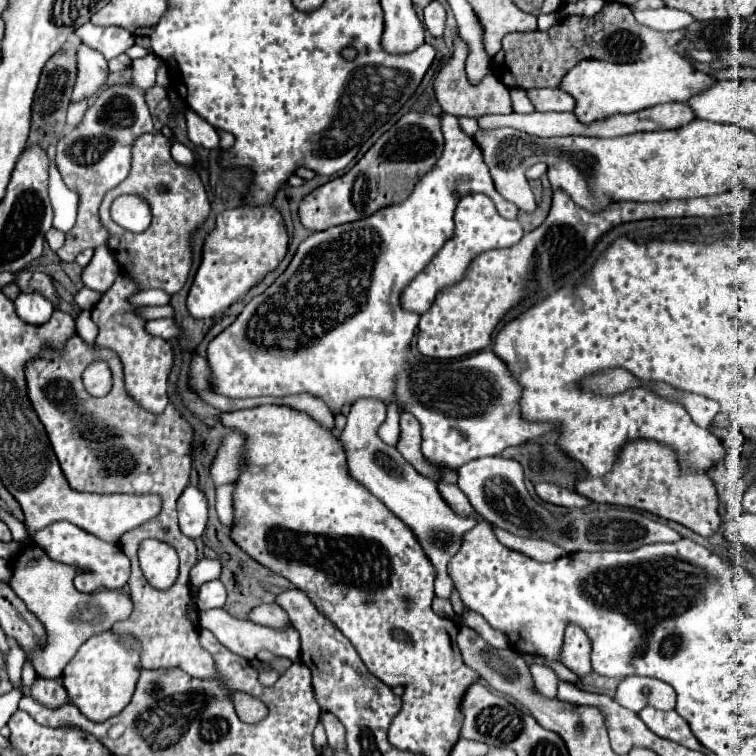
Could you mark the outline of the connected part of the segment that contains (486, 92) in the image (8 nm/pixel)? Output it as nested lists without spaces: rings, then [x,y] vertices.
[[[455,35],[453,39],[453,53],[449,57],[449,61],[441,67],[441,71],[435,77],[433,89],[435,89],[435,97],[441,105],[441,109],[449,115],[467,115],[467,117],[481,117],[481,115],[489,115],[489,113],[511,113],[511,99],[509,99],[509,89],[495,75],[487,75],[479,85],[471,85],[465,77],[465,59],[467,59],[467,43],[463,39],[459,39],[459,35]]]

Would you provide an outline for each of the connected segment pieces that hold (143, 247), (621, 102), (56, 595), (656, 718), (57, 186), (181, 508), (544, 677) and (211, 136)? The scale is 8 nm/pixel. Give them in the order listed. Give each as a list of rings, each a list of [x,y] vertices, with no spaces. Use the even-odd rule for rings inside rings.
[[[145,133],[135,139],[131,149],[131,173],[127,181],[121,181],[111,193],[103,197],[99,207],[101,225],[109,231],[107,247],[113,253],[119,269],[137,283],[139,291],[145,289],[163,289],[169,295],[179,293],[185,285],[191,269],[191,249],[189,239],[197,225],[201,225],[209,215],[209,199],[203,189],[199,175],[177,161],[169,153],[169,143],[161,133]],[[161,187],[167,189],[167,195],[161,195]],[[119,195],[137,195],[151,207],[151,225],[143,233],[129,233],[109,217],[109,207]]]
[[[669,49],[665,53],[657,53],[655,57],[633,63],[609,63],[585,59],[563,77],[559,89],[575,97],[577,121],[583,125],[591,125],[617,113],[635,113],[659,103],[687,101],[691,95],[707,89],[711,83],[713,83],[711,77],[707,77],[701,71],[695,71],[685,57]]]
[[[23,545],[11,565],[11,589],[17,593],[19,599],[25,601],[27,609],[37,615],[37,619],[45,625],[47,631],[45,647],[41,649],[41,653],[33,657],[33,667],[39,677],[51,677],[53,681],[61,679],[67,661],[71,661],[71,657],[79,651],[79,645],[83,645],[83,641],[109,631],[113,623],[127,619],[133,611],[131,599],[125,593],[79,593],[73,587],[73,579],[79,573],[79,569],[49,559],[47,553],[43,553],[43,549],[37,545]]]
[[[645,707],[639,717],[645,721],[645,725],[657,733],[663,739],[671,739],[683,747],[689,747],[693,751],[705,751],[705,747],[693,737],[689,725],[683,717],[679,717],[675,711],[655,711],[653,707]]]
[[[49,159],[49,199],[53,207],[53,227],[67,233],[77,217],[77,193],[65,187],[55,163]]]
[[[189,485],[181,493],[177,501],[177,513],[179,513],[181,533],[191,539],[201,537],[207,523],[207,501],[205,501],[205,495],[197,487]]]
[[[531,663],[529,671],[531,671],[531,679],[533,679],[533,689],[547,699],[555,699],[559,675],[553,671],[553,667],[543,665],[543,663]]]
[[[185,107],[185,119],[187,119],[187,135],[191,139],[193,145],[205,147],[205,149],[215,149],[219,147],[219,135],[215,131],[215,127],[211,127],[207,121],[203,121],[203,117],[195,115],[195,111],[191,111],[189,107]]]

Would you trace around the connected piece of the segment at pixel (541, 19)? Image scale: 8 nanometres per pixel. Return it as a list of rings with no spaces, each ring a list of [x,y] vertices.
[[[559,10],[554,13],[550,14],[542,14],[537,17],[537,25],[538,30],[548,30],[549,27],[552,27],[553,25],[557,24],[560,18],[564,18],[561,13],[559,13]]]

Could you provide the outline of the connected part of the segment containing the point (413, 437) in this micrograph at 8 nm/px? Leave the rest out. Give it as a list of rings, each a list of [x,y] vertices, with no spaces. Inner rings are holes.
[[[401,413],[401,435],[397,441],[397,451],[415,467],[417,473],[431,477],[431,481],[435,483],[441,481],[443,471],[439,467],[433,467],[421,453],[421,427],[419,421],[409,413]]]

